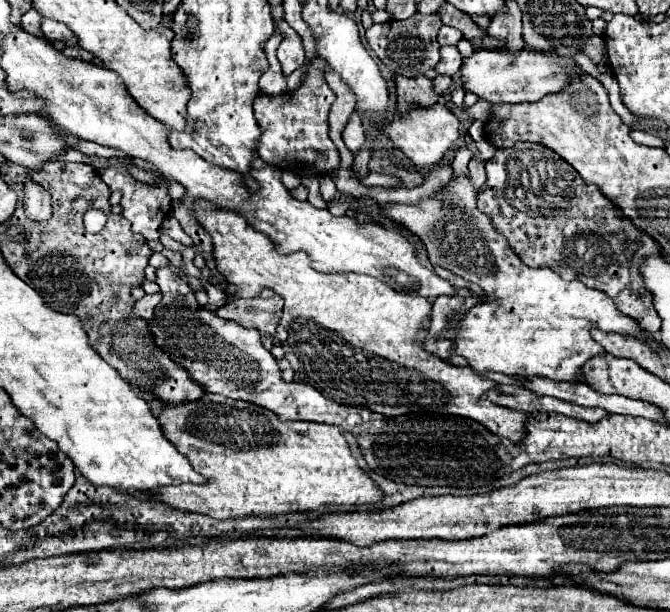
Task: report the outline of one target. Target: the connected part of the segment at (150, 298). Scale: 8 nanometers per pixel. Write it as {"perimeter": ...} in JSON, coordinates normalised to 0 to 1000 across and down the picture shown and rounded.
{"perimeter":[[[218,480],[215,487],[203,490],[200,500],[197,500],[197,513],[203,520],[212,520],[212,523],[224,523],[227,513],[230,513],[230,503],[233,497],[242,490],[242,480]]]}

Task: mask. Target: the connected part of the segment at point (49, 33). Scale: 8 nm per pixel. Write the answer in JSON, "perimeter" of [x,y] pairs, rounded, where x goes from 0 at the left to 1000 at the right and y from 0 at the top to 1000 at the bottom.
{"perimeter":[[[66,29],[66,33],[63,33],[63,52],[66,52],[69,62],[78,65],[78,69],[81,69],[81,65],[99,69],[99,65],[110,62],[110,52],[107,52],[99,39],[84,36],[84,33],[75,33],[75,29]]]}

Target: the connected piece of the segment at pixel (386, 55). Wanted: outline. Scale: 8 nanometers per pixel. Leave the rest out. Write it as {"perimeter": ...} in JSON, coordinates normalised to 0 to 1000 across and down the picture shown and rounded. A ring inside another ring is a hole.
{"perimeter":[[[648,23],[648,69],[645,72],[633,72],[633,65],[621,56],[624,42],[627,42],[624,33],[600,33],[600,36],[582,33],[576,39],[558,39],[555,46],[546,49],[546,65],[570,105],[588,111],[588,118],[594,118],[600,124],[627,124],[636,114],[648,111],[657,98],[657,72],[651,65],[651,56],[654,56],[654,46],[660,42],[660,36]]]}

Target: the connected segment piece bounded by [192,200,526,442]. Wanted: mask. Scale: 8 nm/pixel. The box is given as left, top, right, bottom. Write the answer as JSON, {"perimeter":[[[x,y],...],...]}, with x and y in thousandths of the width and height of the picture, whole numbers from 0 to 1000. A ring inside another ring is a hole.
{"perimeter":[[[290,327],[287,333],[290,356],[299,369],[313,382],[319,399],[319,428],[322,441],[337,454],[340,464],[352,467],[349,484],[337,487],[340,497],[349,487],[382,487],[394,471],[409,474],[424,487],[424,513],[421,526],[430,546],[442,549],[442,582],[460,582],[460,618],[472,624],[478,641],[516,663],[543,663],[555,673],[567,673],[573,680],[597,680],[609,673],[657,673],[657,676],[681,676],[693,683],[704,683],[722,693],[734,709],[752,712],[758,719],[779,719],[779,696],[785,686],[782,673],[770,673],[761,667],[749,667],[728,654],[716,654],[722,641],[740,631],[734,621],[719,618],[704,601],[684,601],[660,592],[651,582],[642,582],[633,569],[624,565],[621,552],[630,539],[630,529],[645,510],[645,497],[630,484],[612,484],[603,477],[591,477],[579,464],[567,461],[558,451],[546,448],[484,448],[463,438],[463,425],[457,415],[433,415],[418,418],[412,412],[409,395],[379,376],[355,346],[334,343],[307,327]]]}

